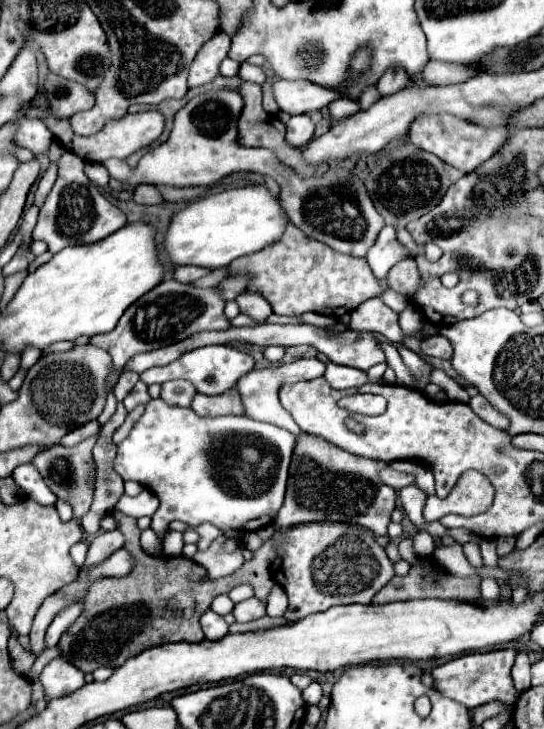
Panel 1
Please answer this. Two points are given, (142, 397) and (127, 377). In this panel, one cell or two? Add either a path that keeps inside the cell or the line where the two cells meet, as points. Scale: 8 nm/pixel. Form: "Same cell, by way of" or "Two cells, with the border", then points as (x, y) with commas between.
Two cells, with the border (123, 402), (124, 398), (132, 391), (132, 388), (134, 388), (134, 386), (139, 381)

